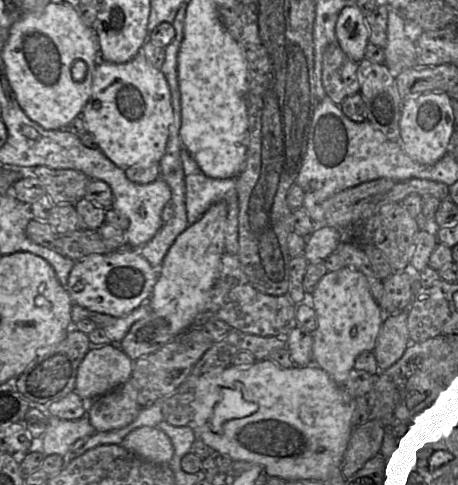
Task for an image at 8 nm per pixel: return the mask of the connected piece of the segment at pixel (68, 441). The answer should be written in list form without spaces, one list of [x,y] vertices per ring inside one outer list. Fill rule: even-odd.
[[[88,414],[76,420],[66,420],[50,416],[45,433],[42,436],[42,452],[49,456],[64,456],[71,451],[72,445],[80,439],[89,438],[96,433]]]

